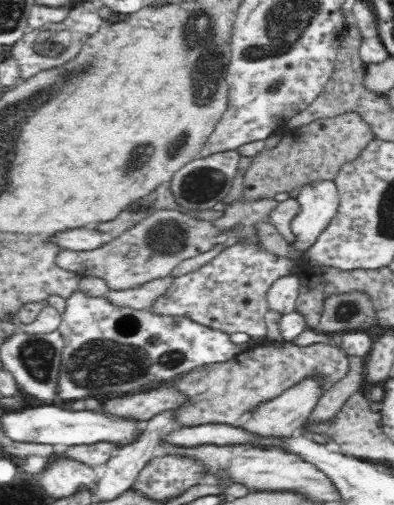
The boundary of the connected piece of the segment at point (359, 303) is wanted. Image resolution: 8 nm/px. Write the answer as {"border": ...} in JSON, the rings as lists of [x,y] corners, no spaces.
{"border":[[[342,293],[325,300],[324,310],[319,323],[314,330],[317,333],[331,334],[333,332],[365,331],[377,324],[376,311],[366,293]]]}

